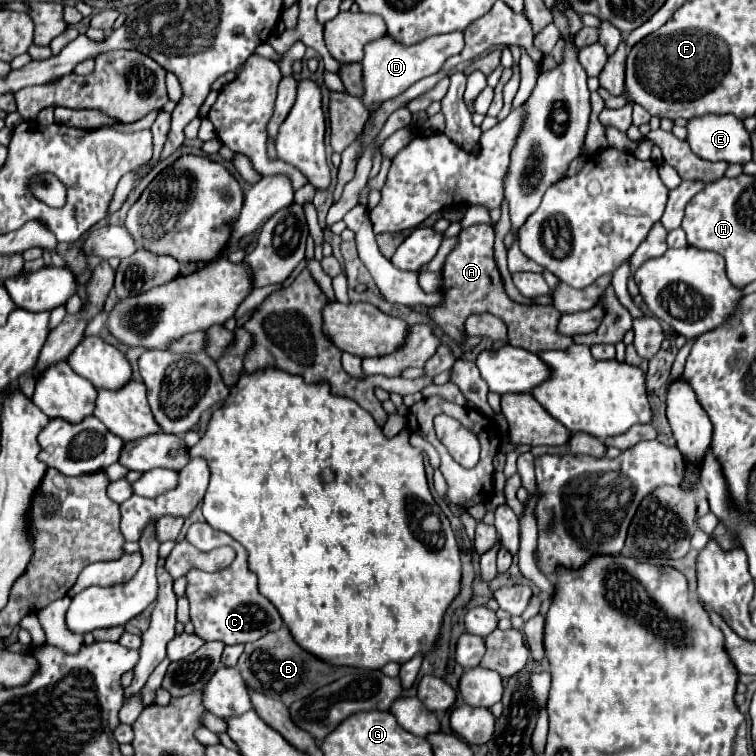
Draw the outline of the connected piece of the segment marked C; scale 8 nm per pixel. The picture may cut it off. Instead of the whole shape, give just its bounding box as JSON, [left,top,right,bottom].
[187,522,283,644]

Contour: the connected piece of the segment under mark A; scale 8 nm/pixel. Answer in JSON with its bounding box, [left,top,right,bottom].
[415,224,573,352]

